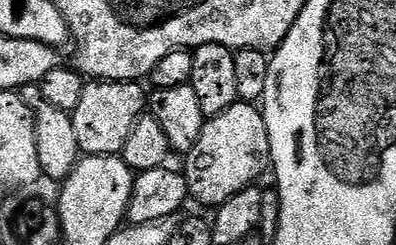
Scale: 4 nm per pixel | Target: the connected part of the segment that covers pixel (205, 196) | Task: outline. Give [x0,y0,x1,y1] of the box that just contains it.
[186,100,271,207]

